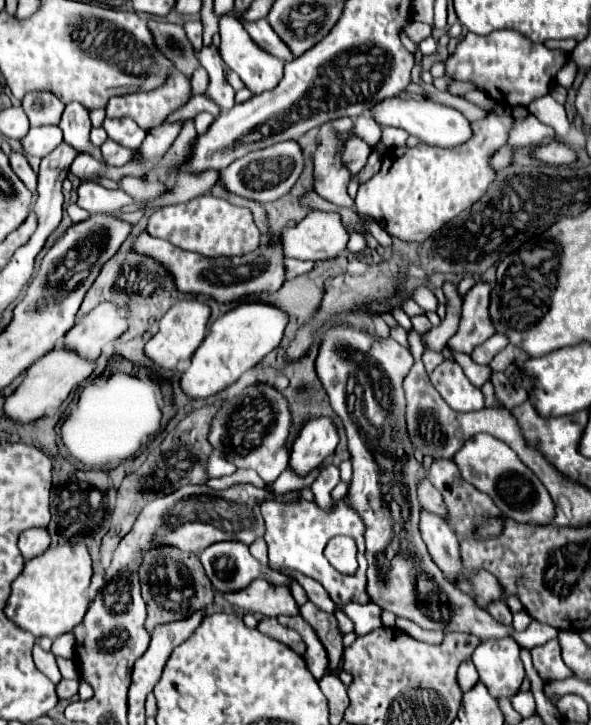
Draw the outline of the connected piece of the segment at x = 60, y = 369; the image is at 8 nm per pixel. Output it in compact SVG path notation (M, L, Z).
M56 346L26 370L18 390L10 398L6 398L4 412L20 422L30 422L40 416L52 414L68 398L68 394L94 372L94 368L96 368L96 360L88 360L68 346Z

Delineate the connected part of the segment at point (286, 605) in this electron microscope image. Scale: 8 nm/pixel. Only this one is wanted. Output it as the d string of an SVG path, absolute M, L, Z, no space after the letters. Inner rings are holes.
M262 578L252 580L246 588L238 592L224 594L224 598L238 608L244 608L262 616L280 616L280 614L292 616L300 612L288 588L268 584Z

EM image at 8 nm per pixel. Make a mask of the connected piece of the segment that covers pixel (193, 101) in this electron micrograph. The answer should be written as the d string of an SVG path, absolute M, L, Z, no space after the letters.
M198 94L198 96L192 96L192 98L188 100L188 104L184 104L184 108L176 110L174 114L170 114L164 122L182 122L182 120L190 120L190 118L194 118L194 116L200 114L200 112L210 112L212 116L218 116L220 108L218 108L210 98Z

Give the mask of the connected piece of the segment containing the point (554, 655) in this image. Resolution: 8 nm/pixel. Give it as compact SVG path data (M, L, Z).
M550 640L542 646L534 646L530 654L532 654L534 668L542 680L564 680L574 676L574 672L562 660L558 640Z

